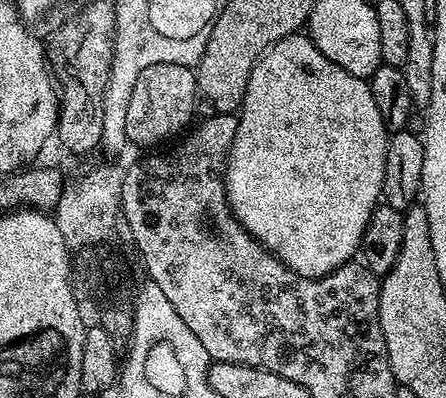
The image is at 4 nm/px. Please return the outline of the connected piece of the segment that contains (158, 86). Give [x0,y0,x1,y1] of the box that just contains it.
[125,62,198,145]

